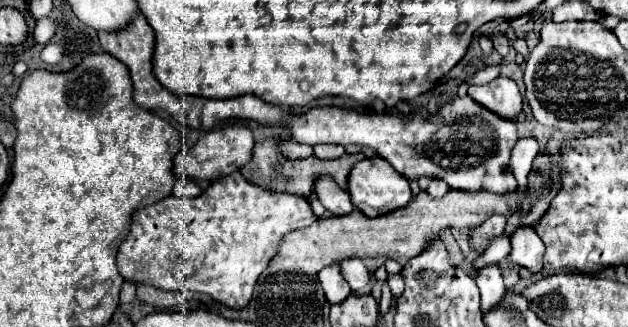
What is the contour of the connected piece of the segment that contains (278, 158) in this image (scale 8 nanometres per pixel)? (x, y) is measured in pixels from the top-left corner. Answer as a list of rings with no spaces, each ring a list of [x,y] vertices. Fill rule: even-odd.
[[[266,138],[262,142],[258,142],[254,146],[254,158],[244,164],[240,168],[242,176],[252,182],[252,184],[258,184],[262,188],[268,188],[268,190],[274,190],[274,192],[288,192],[288,194],[296,194],[296,196],[310,196],[312,188],[314,188],[314,180],[322,174],[328,174],[334,178],[334,182],[340,186],[340,188],[346,188],[348,184],[348,174],[352,170],[352,166],[356,162],[364,160],[364,154],[344,154],[336,160],[320,160],[316,156],[310,156],[310,158],[300,158],[300,160],[290,160],[286,158],[282,152],[280,152],[280,146],[274,138]]]

